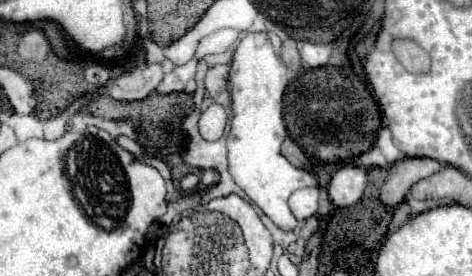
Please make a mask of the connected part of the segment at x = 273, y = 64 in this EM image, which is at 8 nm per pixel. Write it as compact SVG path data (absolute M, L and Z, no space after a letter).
M247 33L241 43L235 49L235 57L231 63L229 71L229 81L231 81L231 97L233 97L233 119L231 119L231 129L227 135L227 149L229 149L229 173L235 179L235 183L247 193L247 197L283 231L293 231L297 227L297 219L287 207L287 197L295 189L303 187L317 187L317 177L311 171L301 171L293 167L281 153L279 147L283 139L287 137L287 129L283 119L283 95L285 87L289 83L287 77L287 67L283 61L275 55L271 41L267 33Z

